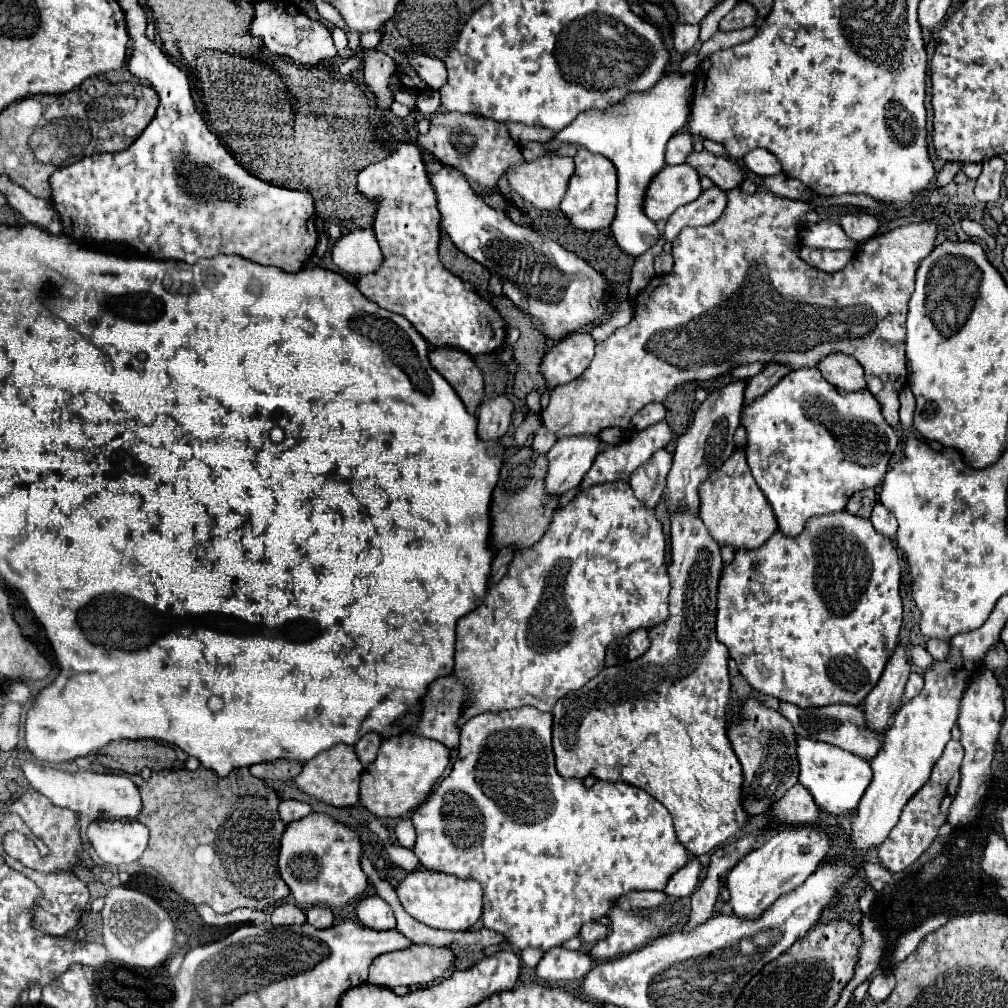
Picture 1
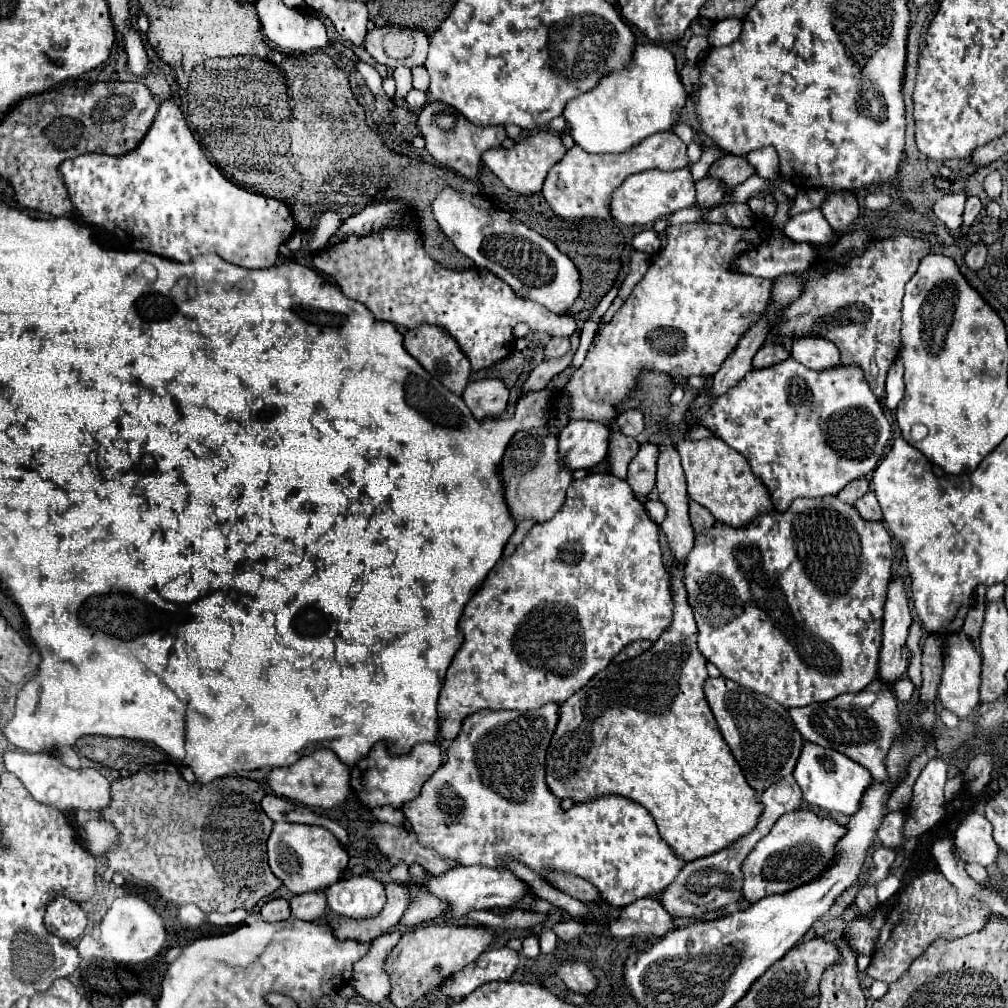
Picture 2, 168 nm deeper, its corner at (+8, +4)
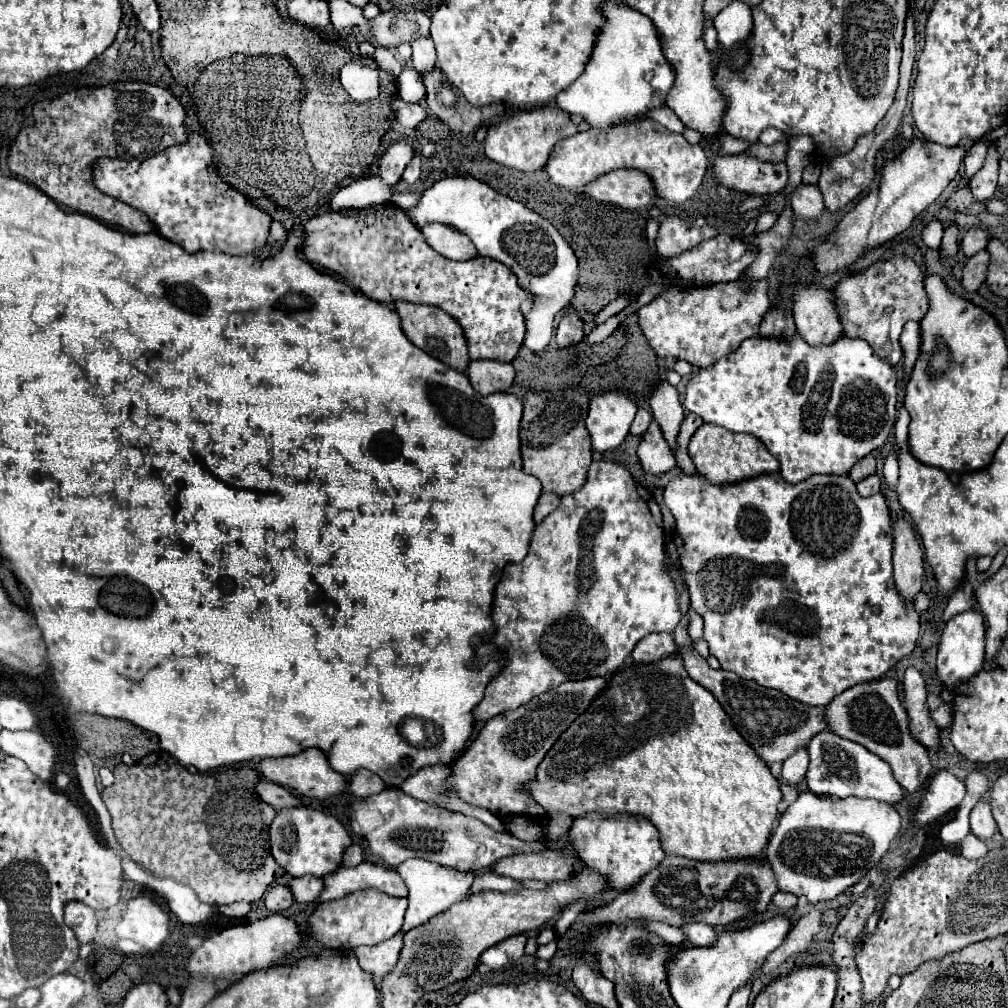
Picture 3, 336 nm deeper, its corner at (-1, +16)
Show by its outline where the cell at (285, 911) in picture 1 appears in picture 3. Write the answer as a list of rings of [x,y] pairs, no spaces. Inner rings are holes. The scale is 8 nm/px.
[[[274,886],[266,894],[266,908],[270,912],[284,912],[292,904],[294,904],[294,896],[292,896],[292,890],[288,886]]]

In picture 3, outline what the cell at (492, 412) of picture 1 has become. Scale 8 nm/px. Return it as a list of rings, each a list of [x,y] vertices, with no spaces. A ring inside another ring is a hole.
[[[478,360],[470,362],[466,376],[470,378],[474,390],[482,396],[492,392],[508,392],[514,382],[514,366],[494,360]]]

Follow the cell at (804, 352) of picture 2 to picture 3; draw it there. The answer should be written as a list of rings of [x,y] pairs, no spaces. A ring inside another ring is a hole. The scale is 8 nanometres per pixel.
[[[816,284],[794,286],[794,320],[798,334],[810,346],[832,344],[842,336],[842,326],[832,306],[832,292]]]

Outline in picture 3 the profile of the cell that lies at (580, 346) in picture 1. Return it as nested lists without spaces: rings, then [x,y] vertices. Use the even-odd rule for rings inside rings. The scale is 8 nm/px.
[[[574,312],[570,314],[564,314],[562,320],[558,322],[558,328],[556,328],[556,344],[566,348],[566,346],[574,346],[578,344],[582,338],[584,338],[584,332],[582,332],[582,318]]]

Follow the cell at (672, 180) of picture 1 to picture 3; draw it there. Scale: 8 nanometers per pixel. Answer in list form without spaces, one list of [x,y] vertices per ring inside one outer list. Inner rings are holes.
[[[612,170],[594,180],[586,194],[600,202],[611,203],[628,210],[648,208],[660,196],[656,194],[654,182],[646,172],[638,170]]]

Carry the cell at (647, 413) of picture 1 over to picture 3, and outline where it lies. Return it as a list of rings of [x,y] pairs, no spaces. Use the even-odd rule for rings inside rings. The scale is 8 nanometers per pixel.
[[[640,408],[640,410],[636,412],[636,418],[634,418],[634,422],[632,422],[630,432],[632,432],[632,434],[642,434],[642,432],[648,428],[648,424],[650,424],[650,422],[652,422],[650,412],[648,412],[648,410],[644,410],[644,408]]]

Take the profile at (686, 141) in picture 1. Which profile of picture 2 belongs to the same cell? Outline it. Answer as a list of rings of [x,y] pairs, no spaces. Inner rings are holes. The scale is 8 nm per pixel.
[[[659,132],[637,146],[633,146],[627,152],[621,154],[589,154],[577,144],[567,150],[567,154],[557,162],[545,182],[543,182],[543,196],[553,208],[557,216],[563,218],[589,218],[589,216],[599,216],[599,218],[609,218],[609,198],[611,192],[631,174],[645,172],[645,170],[663,170],[663,172],[673,172],[677,168],[687,168],[689,158],[687,158],[687,146],[673,134],[673,132]]]

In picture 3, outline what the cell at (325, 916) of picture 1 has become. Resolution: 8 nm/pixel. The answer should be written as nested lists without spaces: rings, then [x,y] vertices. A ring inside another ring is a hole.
[[[300,876],[300,878],[290,880],[290,890],[294,892],[296,902],[314,904],[314,900],[324,890],[324,882],[322,878],[316,878],[316,876]]]

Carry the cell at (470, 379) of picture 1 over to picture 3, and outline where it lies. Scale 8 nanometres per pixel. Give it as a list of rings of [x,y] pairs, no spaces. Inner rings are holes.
[[[396,302],[396,312],[402,320],[402,330],[408,336],[408,340],[412,340],[420,350],[424,350],[432,358],[448,364],[450,368],[466,372],[466,368],[470,364],[468,344],[466,344],[466,336],[464,336],[460,324],[452,316],[448,316],[444,310],[440,310],[436,306],[410,304],[410,302]]]

